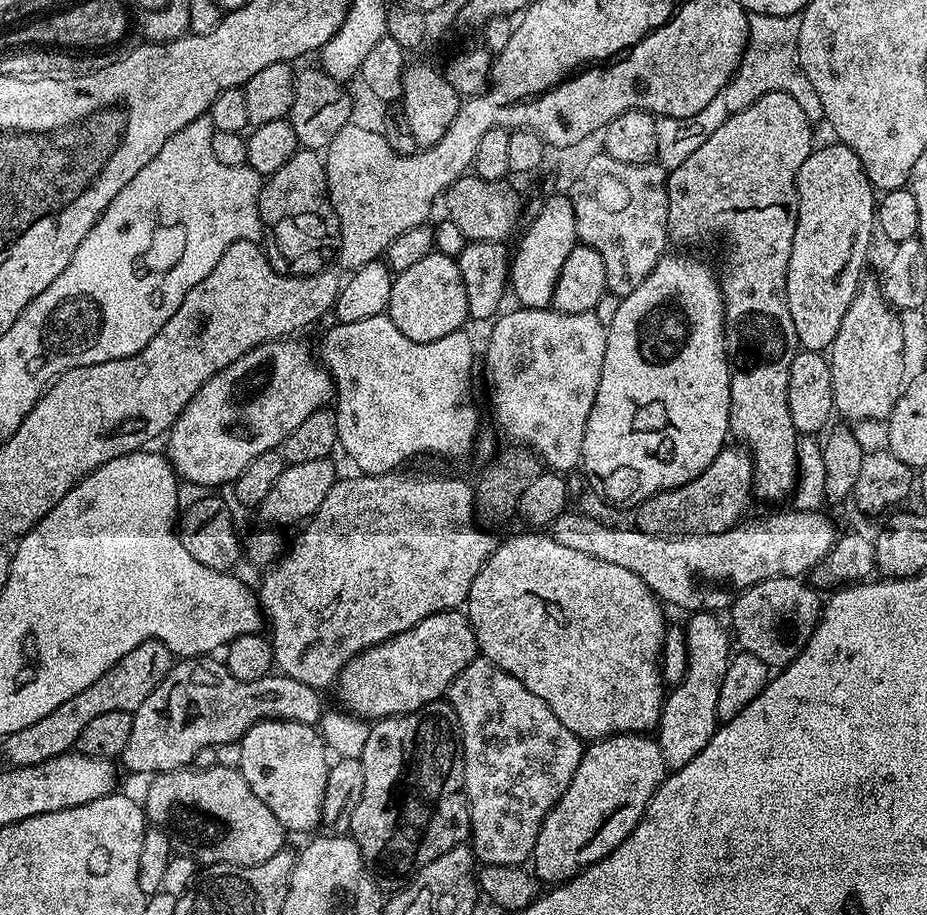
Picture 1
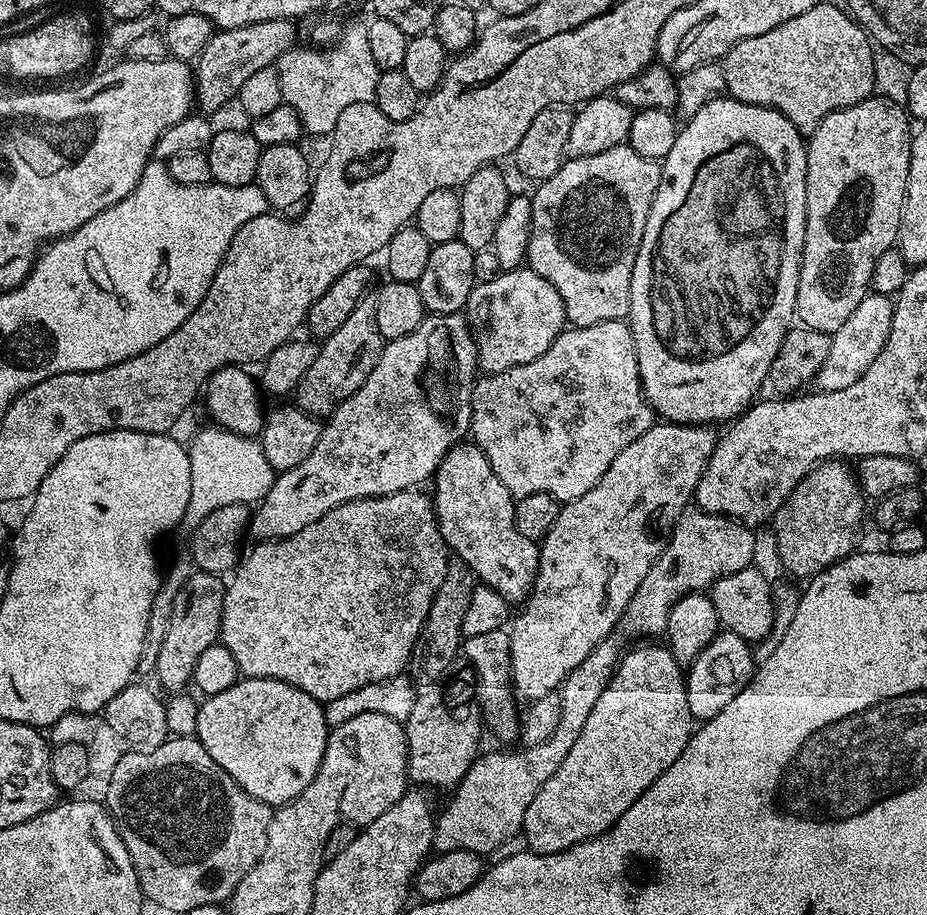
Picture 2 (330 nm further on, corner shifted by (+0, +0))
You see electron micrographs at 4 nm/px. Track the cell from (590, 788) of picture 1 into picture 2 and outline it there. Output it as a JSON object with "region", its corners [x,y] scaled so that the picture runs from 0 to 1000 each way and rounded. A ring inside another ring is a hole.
{"region":[[[690,702],[672,714],[659,745],[649,754],[645,767],[628,802],[624,802],[615,824],[606,828],[602,842],[585,855],[580,868],[576,868],[567,885],[563,913],[569,926],[575,931],[598,933],[609,931],[621,922],[648,914],[652,909],[688,877],[690,869],[723,837],[727,837],[731,824],[740,820],[742,809],[749,799],[749,788],[744,780],[744,770],[740,768],[740,742],[736,728],[725,718],[724,710],[712,702]]]}

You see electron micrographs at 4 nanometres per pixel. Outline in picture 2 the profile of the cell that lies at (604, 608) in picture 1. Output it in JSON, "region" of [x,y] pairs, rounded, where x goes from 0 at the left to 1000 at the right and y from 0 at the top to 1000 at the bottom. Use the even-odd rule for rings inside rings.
{"region":[[[511,483],[492,485],[470,511],[469,529],[470,538],[465,539],[466,553],[470,557],[470,572],[475,575],[479,593],[509,624],[510,631],[521,642],[537,645],[537,649],[542,649],[542,654],[549,658],[564,657],[574,646],[583,600],[579,591],[563,588],[563,584],[559,584],[559,575],[554,575],[557,546],[550,536],[537,527],[537,518],[533,518],[522,493]]]}

